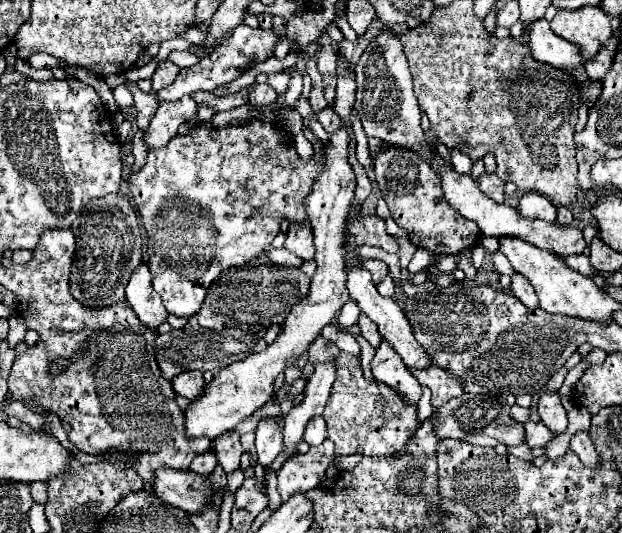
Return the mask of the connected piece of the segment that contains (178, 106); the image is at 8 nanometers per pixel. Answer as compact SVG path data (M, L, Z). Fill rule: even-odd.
M184 96L172 104L160 104L150 126L144 130L144 142L146 142L148 150L166 146L168 140L172 136L176 136L178 126L186 118L196 114L196 108L198 108L198 104L190 96Z

